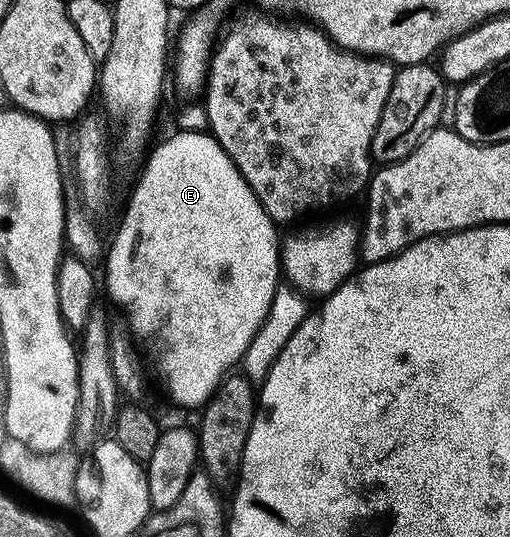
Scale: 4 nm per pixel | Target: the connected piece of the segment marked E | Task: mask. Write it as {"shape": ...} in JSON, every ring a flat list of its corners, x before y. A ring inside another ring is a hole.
{"shape":[[173,131,173,136,168,136,152,153,148,156,148,161,144,164,144,173,140,176,140,181,136,184,136,189,132,192,132,197,128,200,128,209,124,212,124,217,120,220,120,229,116,232,116,237,112,240,112,245,109,243,106,248,106,271,108,270,108,292,112,295,112,300,116,304,121,304,124,307,124,312,128,315,128,324,132,327,131,335,135,337,138,341,140,339,139,347,142,349,144,347,144,352,146,355,152,359,152,368,156,371,156,376,160,379,160,384,164,387,164,392,177,404,180,408,196,408,199,409,201,406,207,404,208,399,211,398,216,392,216,388,220,385,225,376,229,375,233,371,232,368,241,363,246,354,246,350,250,346,250,342,254,338,254,334,258,334,258,330,262,326,262,322,266,318,266,314,270,310,270,302,274,298,278,285,282,280,282,265,280,262,280,249,282,247,281,237,278,235,276,237,276,231,278,231,278,225,275,220,270,219,266,214,266,210,258,202,258,198,254,194,254,190,250,190,250,186,246,182,246,178,242,178,242,174,238,170,238,166,234,166,234,162,227,156,222,150,222,146,213,138,211,134,207,131,205,132,184,132,184,131]]}

